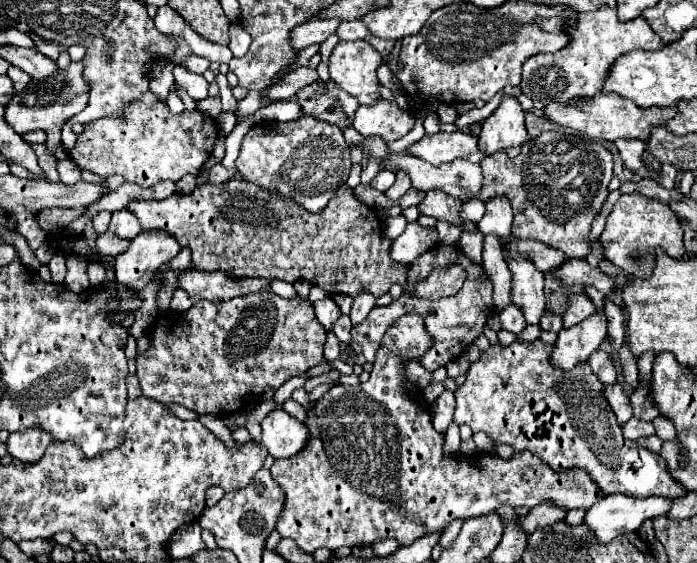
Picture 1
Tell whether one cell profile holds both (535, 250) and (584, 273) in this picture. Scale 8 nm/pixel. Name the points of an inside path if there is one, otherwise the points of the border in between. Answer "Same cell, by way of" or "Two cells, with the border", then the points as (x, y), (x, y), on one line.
Two cells, with the border (552, 273), (554, 270), (557, 270), (559, 267), (561, 267), (561, 265), (564, 265), (566, 262), (568, 262), (570, 258)

